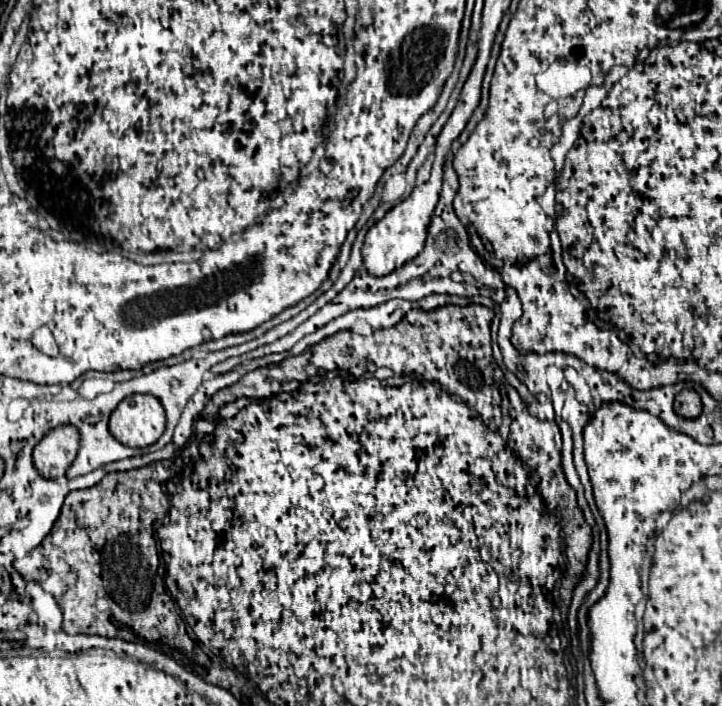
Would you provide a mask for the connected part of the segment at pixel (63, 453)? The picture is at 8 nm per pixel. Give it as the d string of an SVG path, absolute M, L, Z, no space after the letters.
M57 427L33 449L33 463L41 477L59 479L67 475L79 449L79 431L75 427Z

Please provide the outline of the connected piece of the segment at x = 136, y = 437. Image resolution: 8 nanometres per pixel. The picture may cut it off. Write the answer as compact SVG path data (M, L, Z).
M153 395L125 397L109 419L109 433L127 447L153 445L165 431L165 411Z

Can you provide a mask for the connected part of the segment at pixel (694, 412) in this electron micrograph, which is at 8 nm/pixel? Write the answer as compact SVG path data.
M683 389L675 397L675 413L685 419L697 419L701 415L701 399L695 391Z

